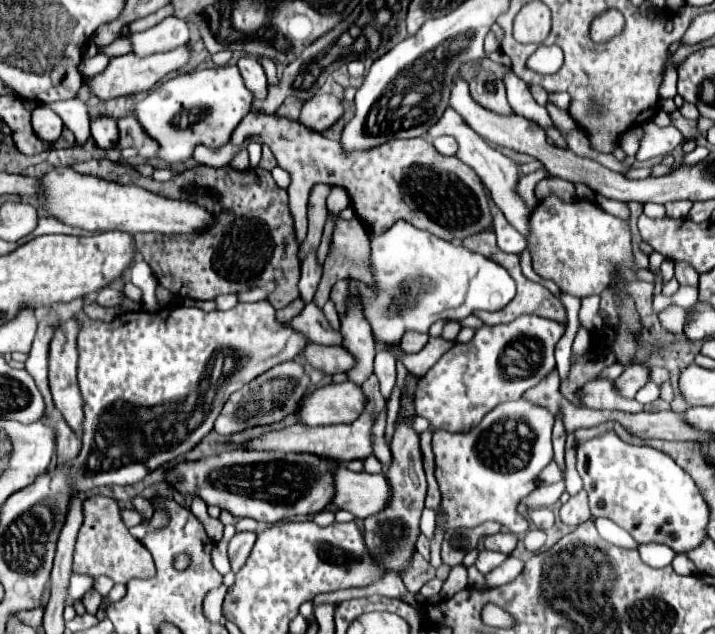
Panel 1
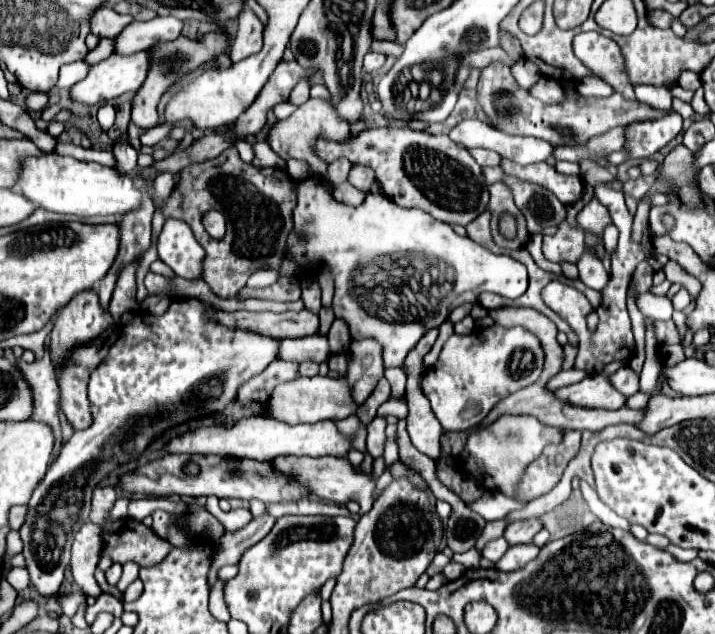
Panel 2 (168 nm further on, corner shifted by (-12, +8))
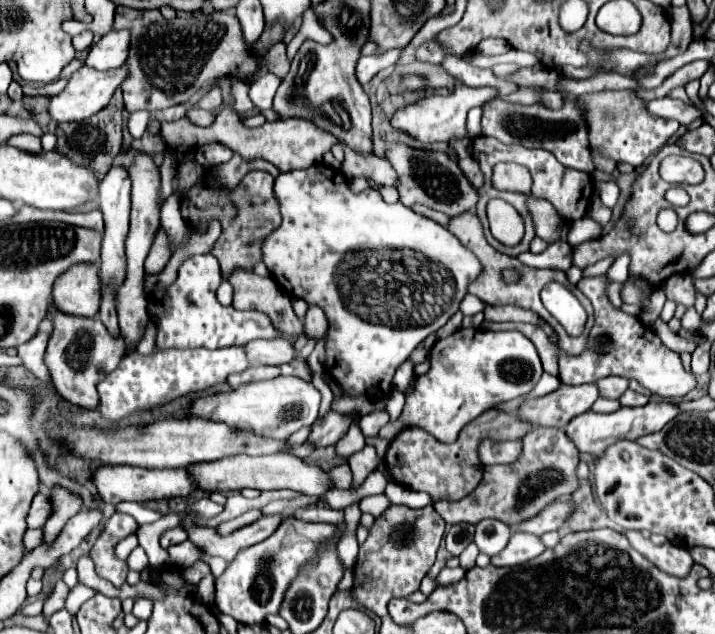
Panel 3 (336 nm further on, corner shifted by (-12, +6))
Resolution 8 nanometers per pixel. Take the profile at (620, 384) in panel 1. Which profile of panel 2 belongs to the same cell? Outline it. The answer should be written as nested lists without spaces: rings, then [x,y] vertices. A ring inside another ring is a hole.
[[[622,367],[618,369],[612,377],[610,377],[612,385],[626,397],[632,397],[634,393],[640,391],[640,375],[634,373],[630,367]]]

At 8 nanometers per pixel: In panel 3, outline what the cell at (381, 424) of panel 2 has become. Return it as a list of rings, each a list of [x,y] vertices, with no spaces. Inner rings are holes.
[[[376,409],[376,411],[368,413],[368,415],[364,415],[358,425],[360,425],[364,437],[376,437],[378,431],[380,431],[388,421],[390,421],[388,411],[386,411],[386,409]]]

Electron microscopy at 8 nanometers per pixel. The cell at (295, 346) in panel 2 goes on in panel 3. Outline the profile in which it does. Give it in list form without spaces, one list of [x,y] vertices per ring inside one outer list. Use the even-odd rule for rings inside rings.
[[[254,339],[244,345],[248,361],[252,365],[282,365],[294,359],[294,349],[288,339]]]

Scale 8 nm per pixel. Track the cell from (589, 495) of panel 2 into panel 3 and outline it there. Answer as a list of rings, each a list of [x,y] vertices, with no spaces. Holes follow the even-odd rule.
[[[628,531],[626,535],[630,543],[634,543],[634,549],[638,549],[648,561],[652,561],[664,573],[670,573],[674,577],[686,577],[694,565],[688,551],[682,547],[676,547],[674,543],[654,545],[650,539],[642,537],[638,531]]]

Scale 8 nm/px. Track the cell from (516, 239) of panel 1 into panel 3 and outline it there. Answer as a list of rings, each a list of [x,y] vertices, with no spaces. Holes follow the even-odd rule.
[[[590,215],[570,223],[570,229],[564,227],[564,231],[562,231],[562,239],[566,239],[570,245],[582,243],[582,241],[588,241],[588,239],[594,239],[600,235],[602,235],[602,225],[596,223]]]

